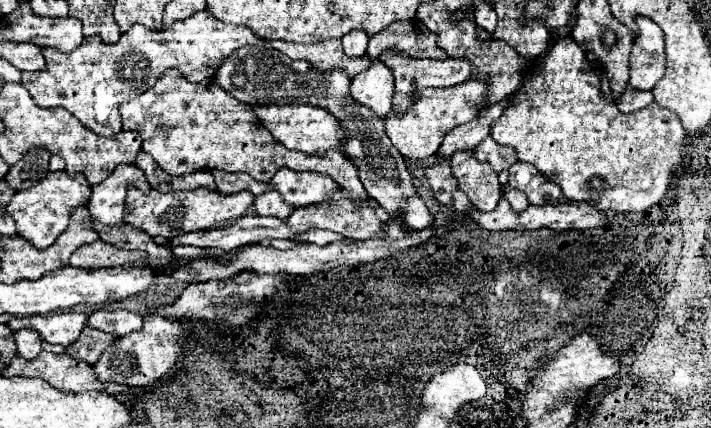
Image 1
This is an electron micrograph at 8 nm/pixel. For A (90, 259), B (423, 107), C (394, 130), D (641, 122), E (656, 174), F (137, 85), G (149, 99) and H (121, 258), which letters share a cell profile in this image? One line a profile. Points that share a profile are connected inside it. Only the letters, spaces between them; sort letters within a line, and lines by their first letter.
A H
B C
D E
F
G

